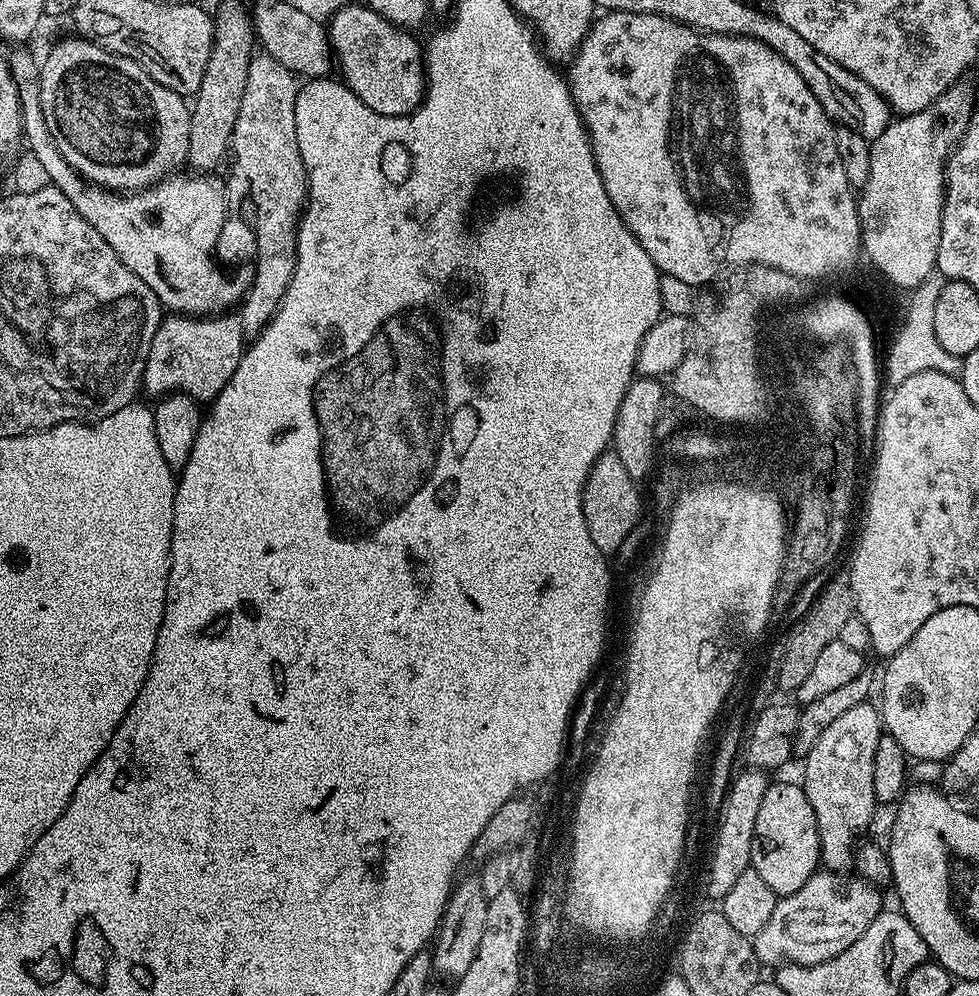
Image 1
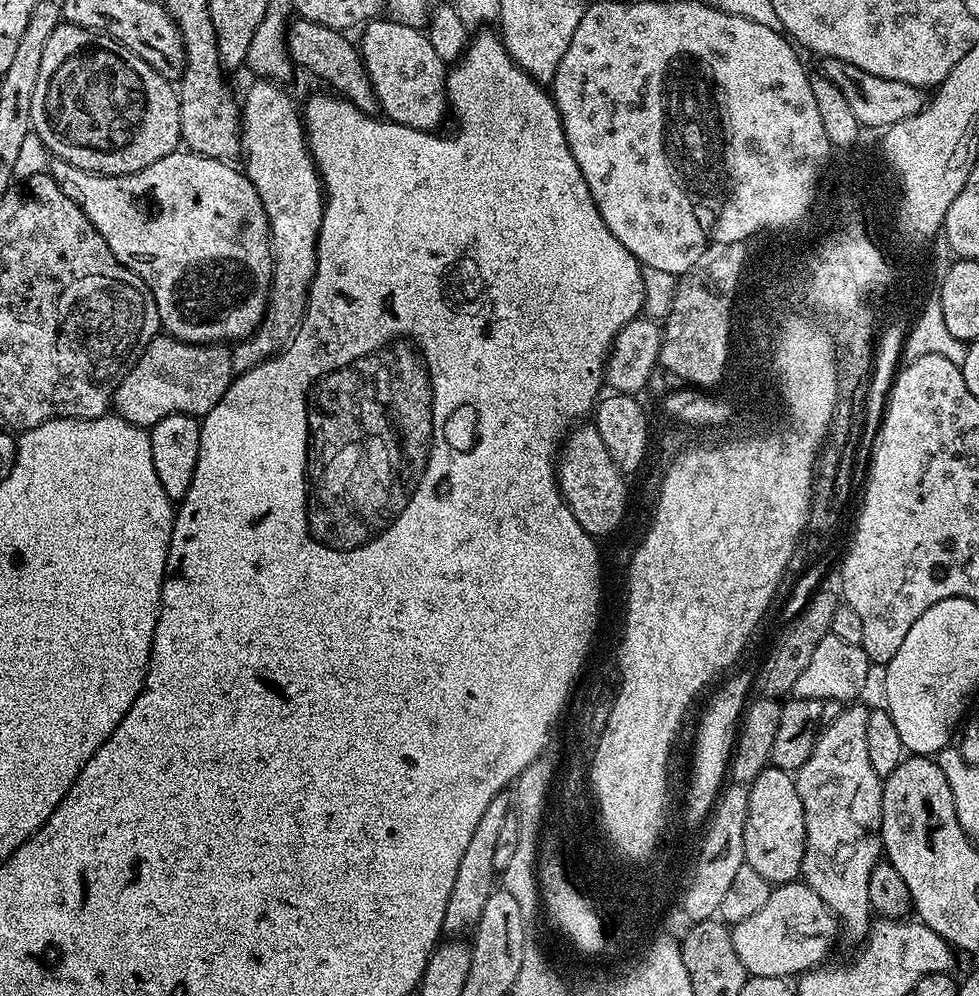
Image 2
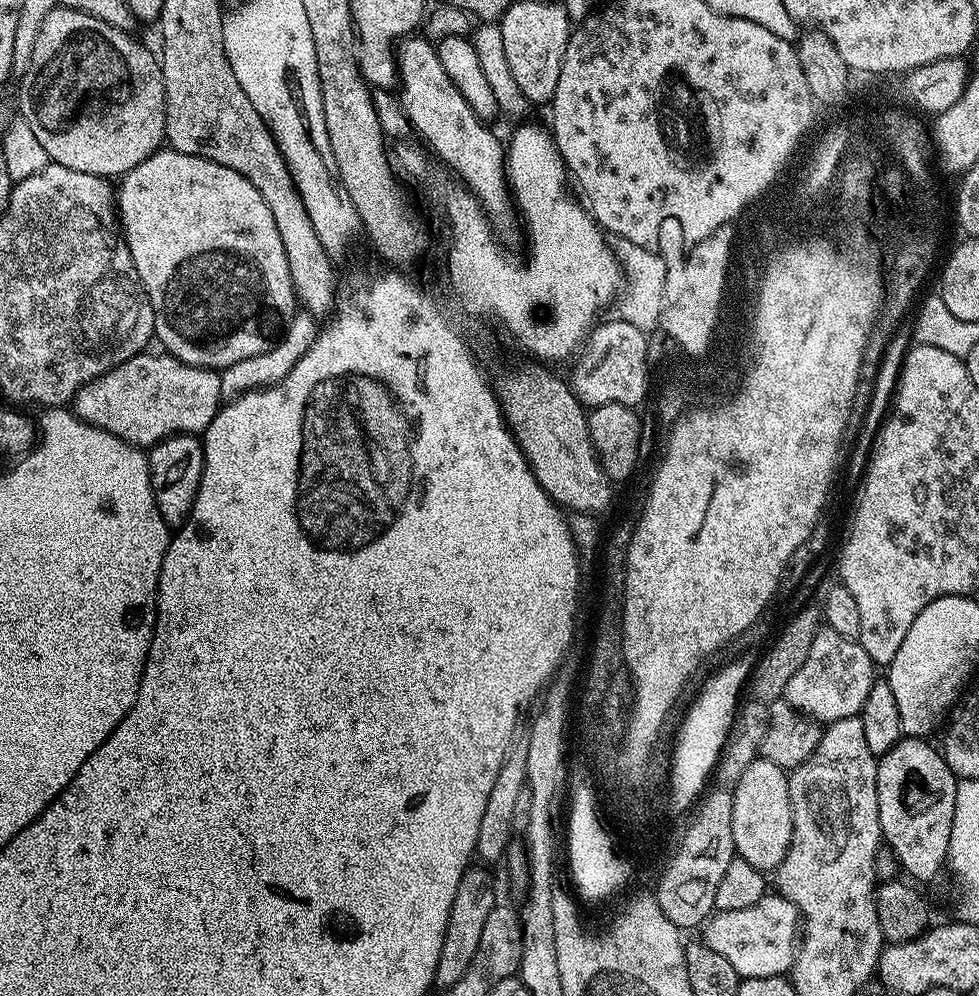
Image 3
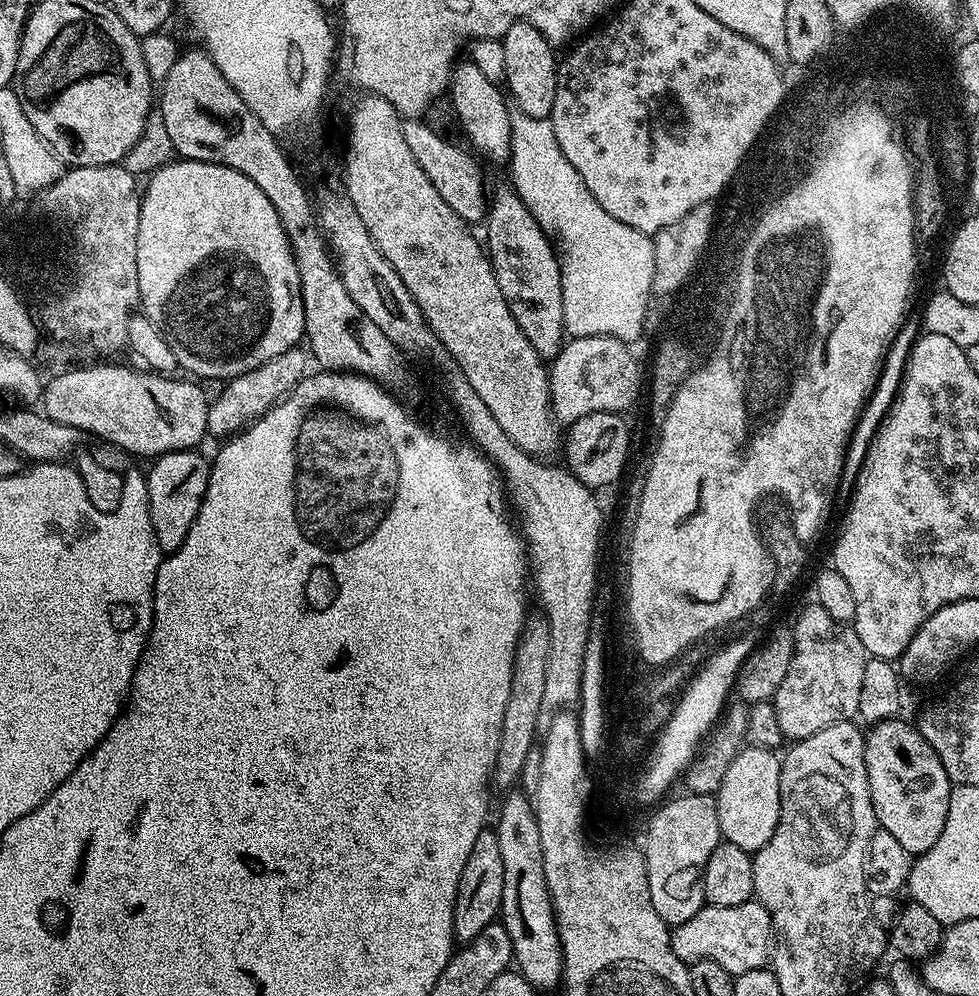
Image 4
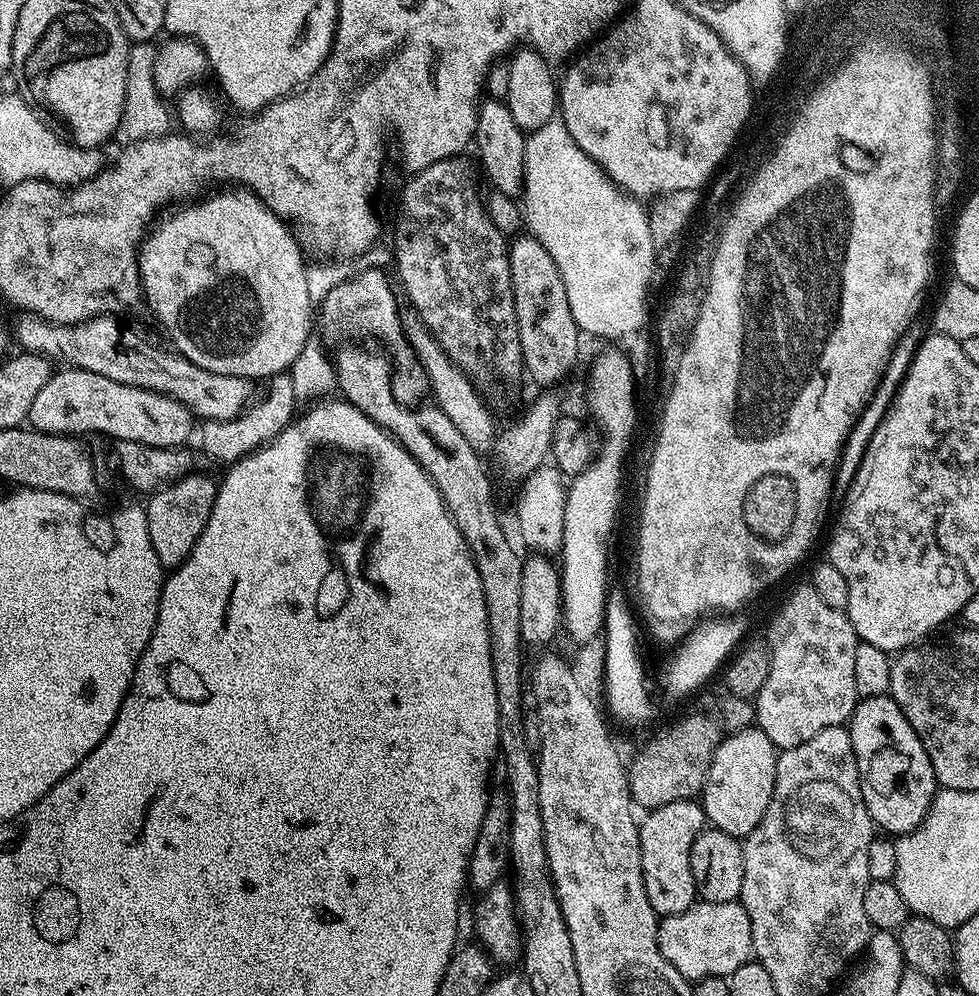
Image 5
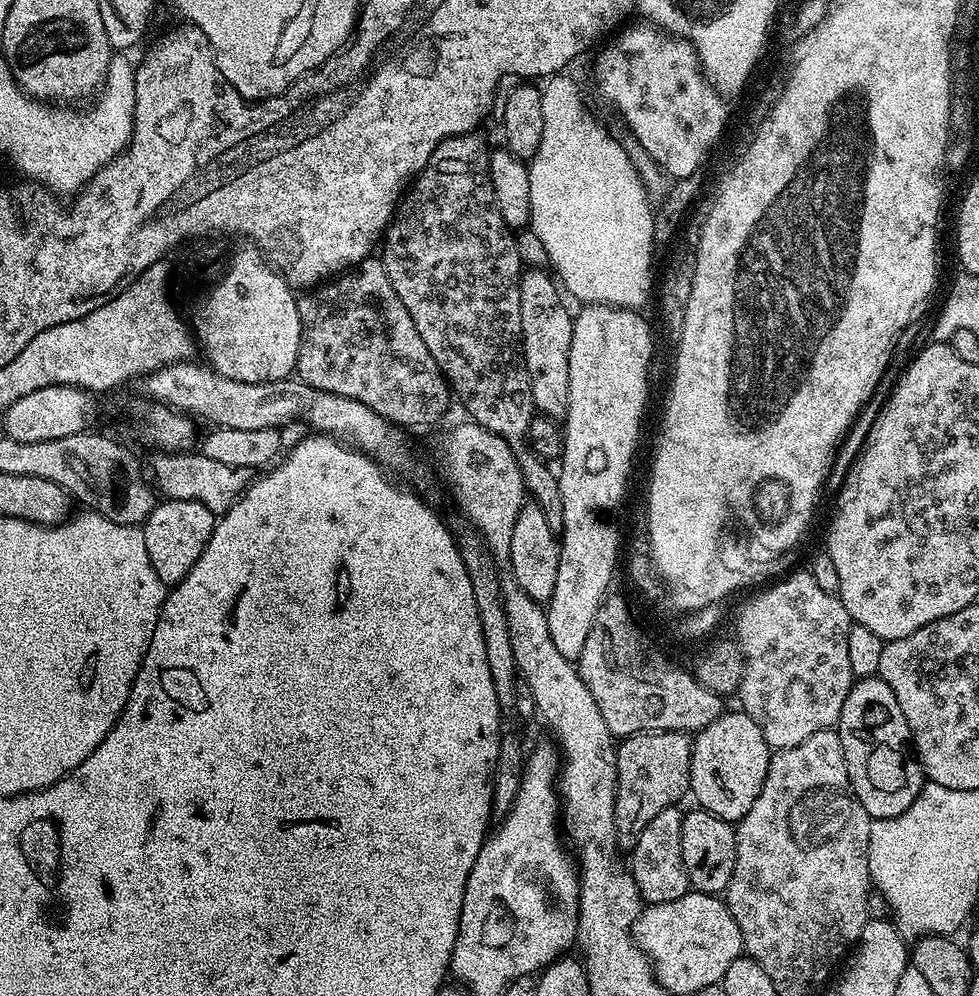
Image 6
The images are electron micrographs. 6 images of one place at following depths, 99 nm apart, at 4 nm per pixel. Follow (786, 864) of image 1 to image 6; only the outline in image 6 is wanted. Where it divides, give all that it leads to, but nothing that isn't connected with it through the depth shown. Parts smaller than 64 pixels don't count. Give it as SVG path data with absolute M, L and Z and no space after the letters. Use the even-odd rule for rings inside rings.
M732 710L725 711L724 715L719 716L714 722L710 722L702 731L695 733L692 742L692 761L690 762L690 782L688 783L690 789L691 799L696 799L695 803L699 807L703 808L705 812L714 814L718 818L729 822L739 822L744 817L746 810L750 810L750 806L754 806L754 798L758 798L758 794L762 790L762 782L766 778L766 770L768 769L768 758L770 755L770 749L766 738L762 738L762 730L754 722L754 718L750 718L743 712L743 710Z

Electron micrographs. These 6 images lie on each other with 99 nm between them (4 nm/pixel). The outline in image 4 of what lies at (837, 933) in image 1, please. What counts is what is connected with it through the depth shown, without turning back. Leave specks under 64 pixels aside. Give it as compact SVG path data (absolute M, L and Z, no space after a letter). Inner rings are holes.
M753 898L742 906L714 906L708 904L686 922L671 929L672 949L678 958L691 966L699 960L718 962L733 977L746 970L765 967L769 963L774 947L772 919L760 901Z

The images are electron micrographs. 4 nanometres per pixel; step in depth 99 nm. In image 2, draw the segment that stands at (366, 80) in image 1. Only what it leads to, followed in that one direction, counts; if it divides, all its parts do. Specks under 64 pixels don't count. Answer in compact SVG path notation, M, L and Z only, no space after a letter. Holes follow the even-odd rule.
M377 18L367 21L363 25L364 37L358 40L358 51L364 62L364 69L368 72L370 82L380 103L380 112L395 124L417 128L423 132L439 129L440 123L450 112L448 102L448 78L445 60L430 46L427 31L410 26L399 25L398 22L387 18Z

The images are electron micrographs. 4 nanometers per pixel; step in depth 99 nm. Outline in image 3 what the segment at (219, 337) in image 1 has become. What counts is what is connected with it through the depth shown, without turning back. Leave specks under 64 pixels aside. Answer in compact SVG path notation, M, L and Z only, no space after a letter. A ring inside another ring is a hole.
M145 350L139 356L111 368L105 376L100 376L79 388L74 401L74 411L79 420L98 426L141 450L151 449L153 444L166 439L167 436L204 433L222 407L220 372L190 366L167 354L151 356L150 353L151 351Z

